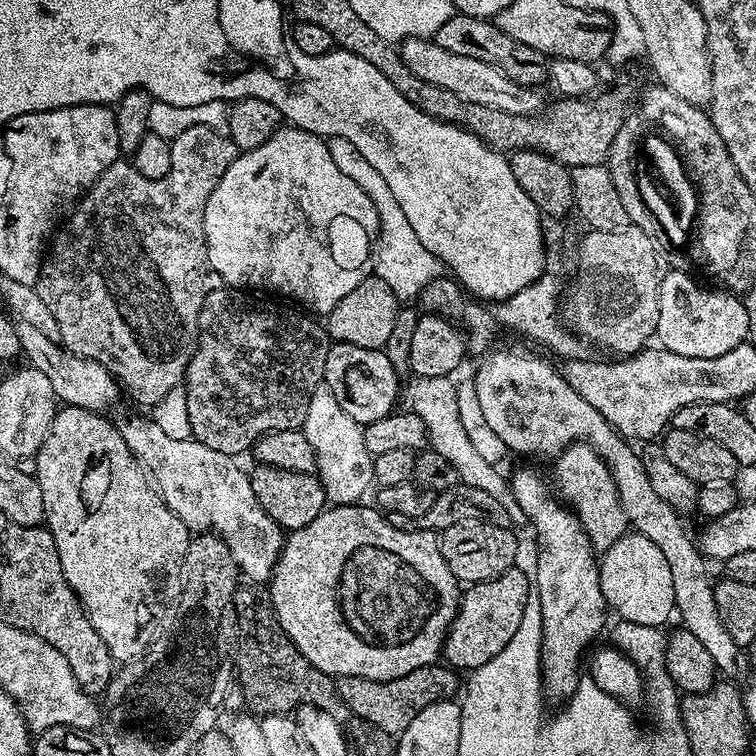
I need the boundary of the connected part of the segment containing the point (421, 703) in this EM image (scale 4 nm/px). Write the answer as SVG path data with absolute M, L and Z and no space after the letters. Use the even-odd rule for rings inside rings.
M437 662L422 666L418 670L410 670L410 674L393 680L341 676L336 680L336 684L338 694L342 696L343 702L346 702L351 715L378 726L378 730L399 734L406 730L426 706L436 700L446 700L457 695L455 675L457 676L457 673L451 667Z

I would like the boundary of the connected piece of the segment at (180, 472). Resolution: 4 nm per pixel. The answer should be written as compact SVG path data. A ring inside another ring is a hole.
M128 416L124 421L119 421L118 427L126 446L150 477L166 506L174 510L178 518L182 518L189 533L211 532L213 536L220 536L222 542L226 542L230 554L234 554L234 562L241 577L249 576L248 580L252 582L271 581L272 569L276 567L280 551L284 549L286 532L278 522L274 522L274 518L270 518L270 514L266 514L266 510L262 510L258 498L254 498L251 475L247 471L243 472L233 457L218 454L218 450L210 450L210 446L202 446L202 442L191 438L175 440L167 437L151 418L144 418Z

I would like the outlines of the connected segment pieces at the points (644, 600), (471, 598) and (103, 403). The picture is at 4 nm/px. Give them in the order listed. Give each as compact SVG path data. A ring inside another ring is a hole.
M637 532L625 533L599 561L603 596L621 620L650 627L663 627L675 611L670 566L658 546Z
M513 567L498 578L465 587L460 597L460 608L456 611L454 622L448 627L448 637L444 639L443 659L453 669L475 670L501 653L502 646L506 646L517 633L518 622L522 620L526 607L528 585L526 574Z
M27 322L17 323L16 329L23 355L28 355L32 359L29 361L40 368L42 374L46 374L46 378L50 378L50 386L54 386L54 394L61 405L103 413L108 410L104 408L110 407L115 402L118 381L104 366L90 358L76 356L59 343L48 340L44 334L34 330L34 326L29 326Z

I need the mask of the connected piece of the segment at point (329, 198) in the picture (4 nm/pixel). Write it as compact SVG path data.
M291 126L280 127L262 146L236 155L218 186L214 186L204 215L208 261L227 287L269 288L305 304L300 306L312 314L334 310L334 306L369 275L374 237L379 231L380 219L374 202L370 202L358 182L338 170L334 158L330 158L328 140Z

